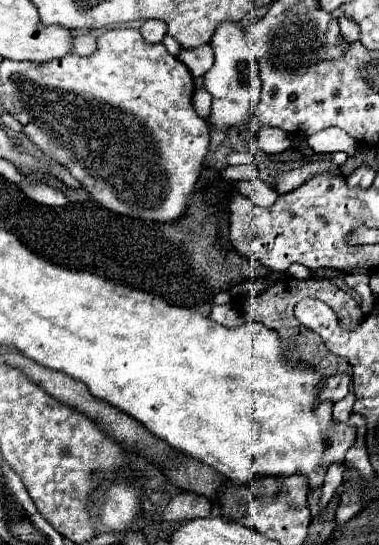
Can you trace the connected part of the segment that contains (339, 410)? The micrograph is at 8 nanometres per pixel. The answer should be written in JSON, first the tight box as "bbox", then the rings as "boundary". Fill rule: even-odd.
{"bbox":[332,394,354,422],"boundary":[[[348,394],[344,400],[336,402],[332,408],[332,422],[346,422],[348,416],[352,414],[352,406],[354,406],[354,394]]]}

